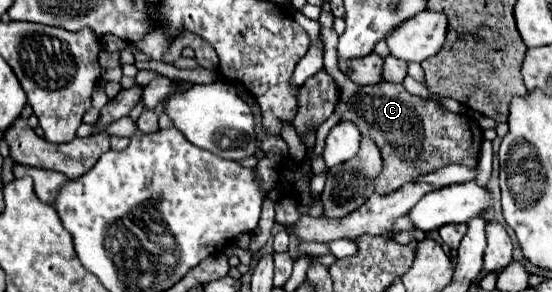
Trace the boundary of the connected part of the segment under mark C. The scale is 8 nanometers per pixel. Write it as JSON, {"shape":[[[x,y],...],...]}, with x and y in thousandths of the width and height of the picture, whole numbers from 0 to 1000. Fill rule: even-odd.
{"shape":[[[585,96],[589,144],[589,240],[607,267],[618,301],[618,349],[611,384],[621,411],[639,418],[658,466],[668,466],[690,507],[697,568],[679,610],[679,658],[705,664],[763,596],[777,596],[813,562],[864,568],[875,452],[850,397],[821,390],[799,356],[741,322],[726,288],[687,281],[679,295],[647,295],[611,233],[611,137],[607,103]]]}

